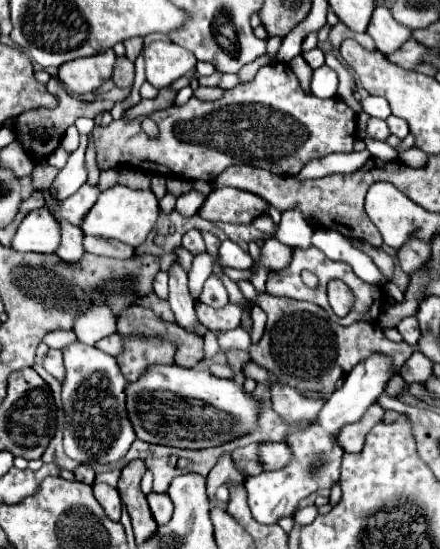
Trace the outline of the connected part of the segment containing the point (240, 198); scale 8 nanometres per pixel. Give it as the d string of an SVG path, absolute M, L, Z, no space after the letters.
M214 189L200 207L198 215L206 221L218 223L252 223L254 217L266 213L268 203L258 199L258 195L250 195L248 191L238 189Z

